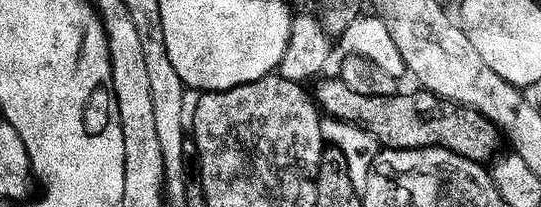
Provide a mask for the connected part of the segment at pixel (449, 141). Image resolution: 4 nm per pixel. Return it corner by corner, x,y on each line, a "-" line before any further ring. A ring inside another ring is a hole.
340,78
320,80
313,94
326,116
359,126
376,138
382,148
395,150
445,149
472,162
488,164
497,154
501,132
476,110
444,101
424,89
415,93
381,96
357,95

